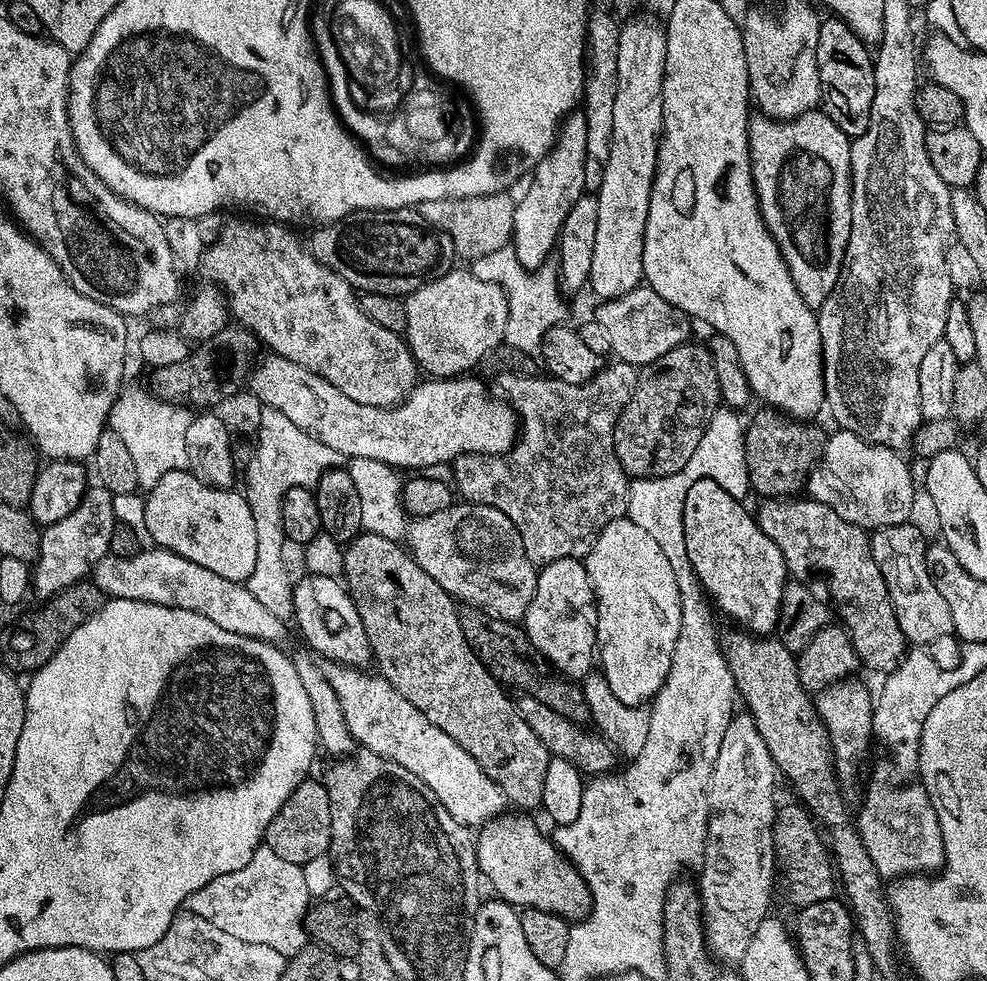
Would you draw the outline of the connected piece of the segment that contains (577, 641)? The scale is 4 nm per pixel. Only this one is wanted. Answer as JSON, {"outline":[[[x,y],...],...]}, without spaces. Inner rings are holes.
{"outline":[[[562,558],[539,569],[534,598],[530,598],[522,627],[532,645],[561,676],[580,682],[593,671],[598,656],[596,592],[592,589],[583,560]]]}

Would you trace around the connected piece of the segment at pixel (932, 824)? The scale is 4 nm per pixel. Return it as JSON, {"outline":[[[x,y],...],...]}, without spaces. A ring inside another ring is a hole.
{"outline":[[[892,780],[870,781],[868,789],[864,792],[864,801],[860,804],[860,816],[858,812],[858,827],[862,842],[878,874],[888,882],[909,874],[932,874],[944,867],[944,843],[942,826],[938,822],[938,810],[934,810],[923,784],[900,783],[904,784],[895,784]]]}

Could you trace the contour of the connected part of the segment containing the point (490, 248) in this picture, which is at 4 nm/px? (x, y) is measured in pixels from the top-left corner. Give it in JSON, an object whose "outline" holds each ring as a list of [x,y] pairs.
{"outline":[[[495,192],[492,196],[473,196],[470,200],[422,202],[418,206],[418,211],[427,224],[432,224],[450,234],[457,257],[464,259],[465,256],[465,261],[471,262],[486,254],[494,254],[494,250],[509,247],[513,239],[515,208],[513,198],[504,192]]]}

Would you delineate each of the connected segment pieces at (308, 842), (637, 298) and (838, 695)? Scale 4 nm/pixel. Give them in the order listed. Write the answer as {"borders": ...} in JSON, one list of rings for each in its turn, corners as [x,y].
{"borders":[[[[315,778],[302,781],[282,802],[282,810],[274,814],[270,826],[264,831],[263,843],[274,854],[286,858],[286,862],[304,865],[314,862],[314,858],[328,856],[332,846],[332,831],[330,830],[330,798],[326,794],[326,786]]],[[[641,286],[622,294],[613,300],[605,300],[594,312],[595,319],[606,330],[612,347],[611,355],[621,364],[643,366],[662,358],[679,344],[689,343],[693,339],[694,321],[682,310],[670,306],[652,288]]],[[[857,678],[840,680],[837,684],[831,684],[815,693],[814,703],[816,712],[822,718],[822,722],[828,731],[828,737],[832,740],[832,754],[836,762],[836,775],[841,781],[848,782],[856,776],[860,768],[860,759],[864,751],[874,744],[872,730],[872,710],[874,707],[874,692],[867,688]]]]}

